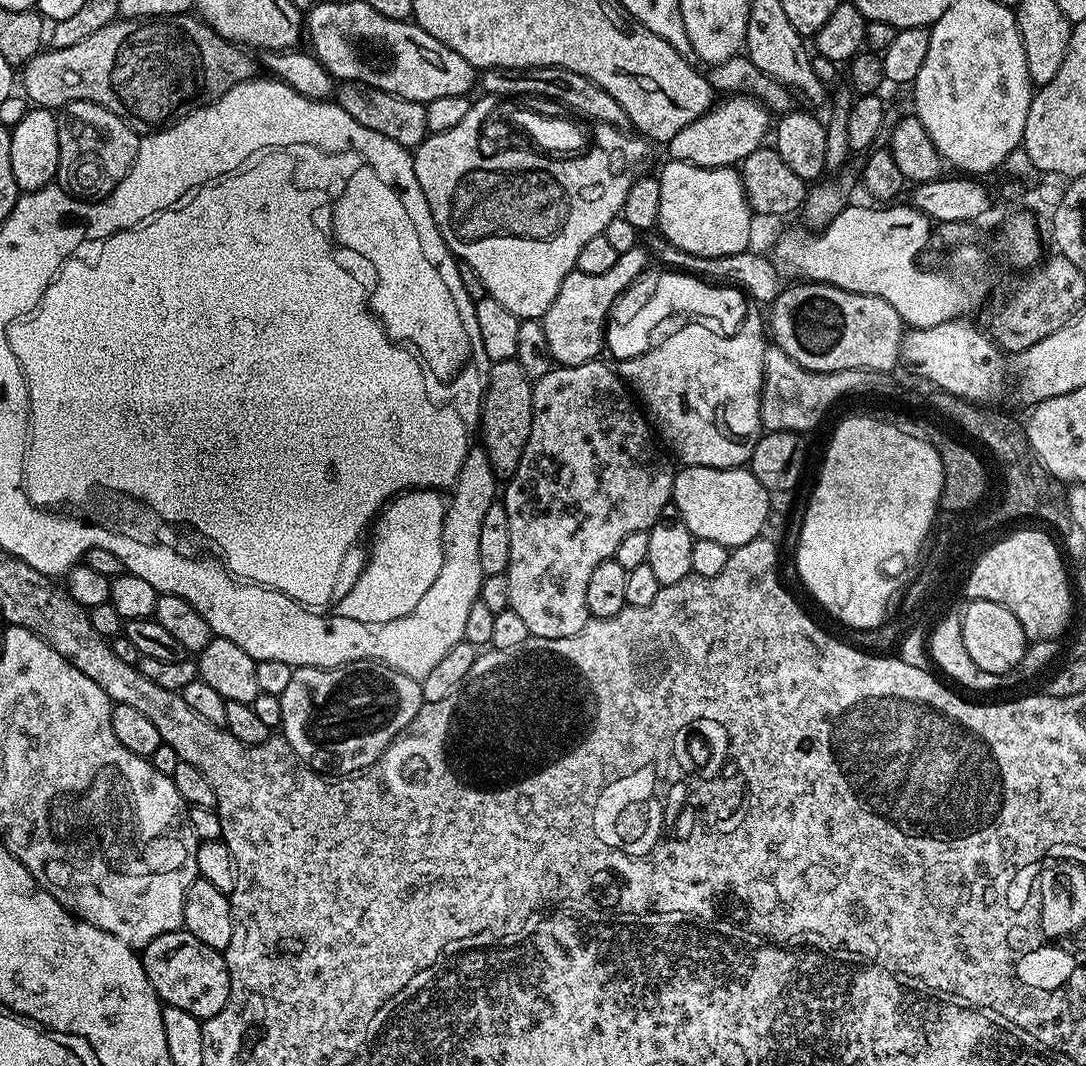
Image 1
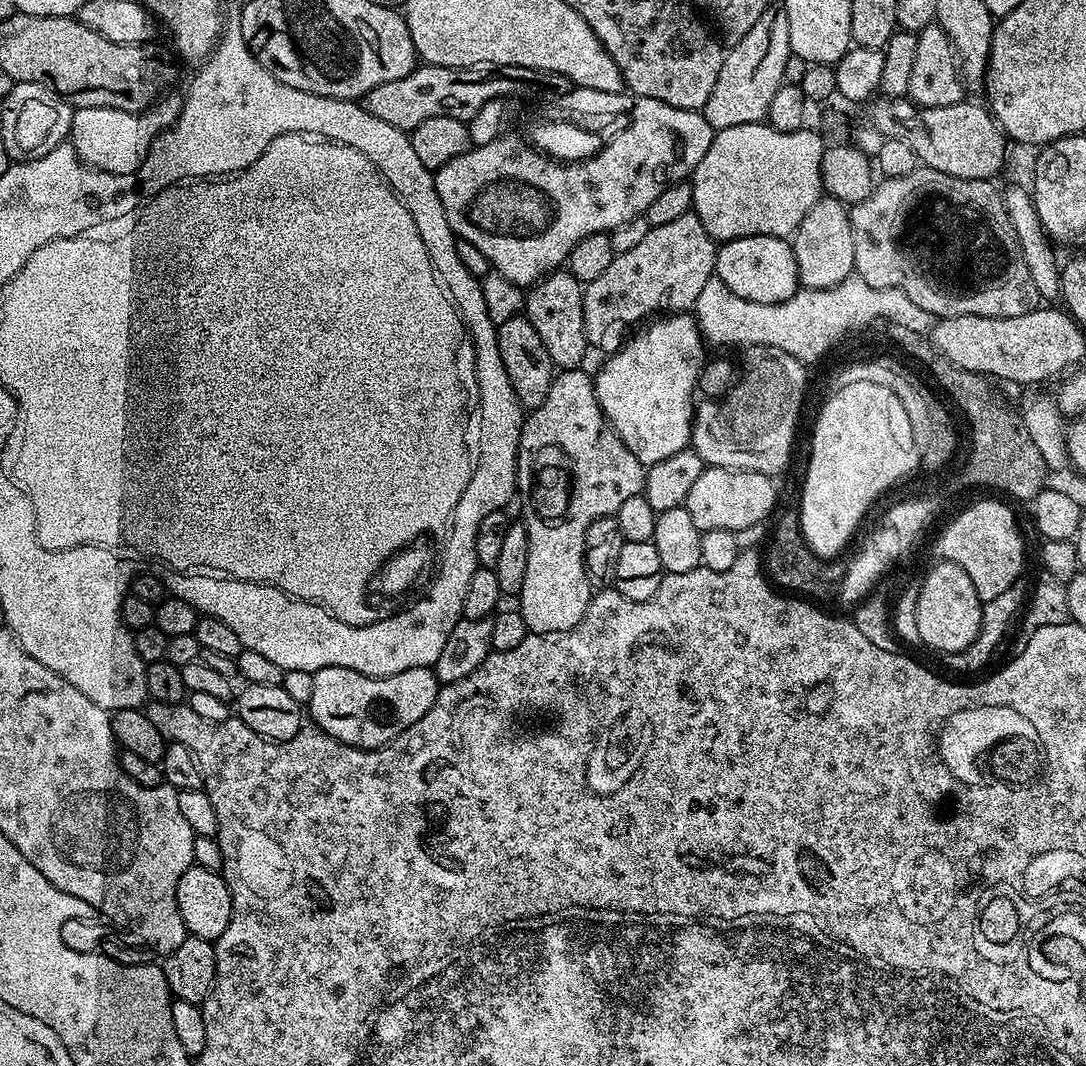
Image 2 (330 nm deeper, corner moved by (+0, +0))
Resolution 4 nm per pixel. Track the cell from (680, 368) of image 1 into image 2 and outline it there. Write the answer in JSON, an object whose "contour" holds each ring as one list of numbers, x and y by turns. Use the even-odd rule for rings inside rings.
{"contour":[[668,314,663,318,653,319,647,327,648,326,649,328,646,329,637,340,629,339,627,343,621,347,619,352,611,353,611,355,605,359,608,361,601,366,600,373,595,373,594,376,596,381,596,397,602,406,604,417,608,420,610,427,616,431,618,438,622,438,622,442,626,442,626,450,630,450,630,454,634,454,634,458,638,458,638,462,642,462,645,466,651,466,658,462,662,462,662,458,670,458,670,454,678,454,684,448,689,447,692,438,692,422,694,419,694,399,692,400,692,391,694,391,695,388,697,391,698,381,701,379,706,363,706,355,704,356,706,341,704,335,700,333,699,326,696,325,695,315]]}

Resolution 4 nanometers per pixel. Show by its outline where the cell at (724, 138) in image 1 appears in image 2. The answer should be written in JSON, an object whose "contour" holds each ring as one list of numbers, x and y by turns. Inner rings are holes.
{"contour":[[773,3,771,8,762,10,762,18,746,30,746,34,735,41,731,49,725,51,722,70,718,70,718,82,714,91,706,98,702,109,706,122,713,130,730,126,759,124,770,110,774,94,778,94,784,83,784,71,790,55,790,26,783,3]]}

